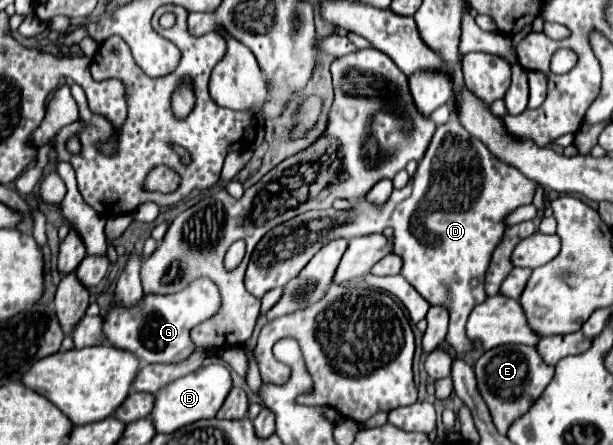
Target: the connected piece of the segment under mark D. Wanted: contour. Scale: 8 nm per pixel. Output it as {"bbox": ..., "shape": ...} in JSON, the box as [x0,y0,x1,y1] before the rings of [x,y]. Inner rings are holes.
{"bbox":[244,118,538,352],"shape":[[[450,118],[446,124],[438,126],[430,148],[426,150],[424,160],[420,160],[418,170],[414,178],[410,178],[408,186],[402,190],[394,190],[390,200],[382,208],[370,204],[368,200],[360,200],[352,202],[354,208],[346,212],[334,208],[312,210],[272,228],[252,252],[250,264],[246,268],[244,286],[252,296],[262,298],[268,290],[284,288],[294,276],[298,276],[298,272],[310,262],[310,256],[314,256],[326,242],[336,238],[350,240],[352,236],[362,236],[362,228],[394,228],[394,254],[402,258],[400,274],[410,280],[410,284],[424,300],[428,300],[430,304],[444,304],[450,310],[450,328],[446,342],[456,352],[468,352],[472,344],[466,336],[464,326],[472,308],[486,300],[484,274],[488,270],[490,256],[506,230],[504,216],[508,216],[518,206],[530,204],[536,186],[538,184],[534,184],[534,180],[522,176],[522,172],[518,172],[514,166],[500,162],[478,138],[470,136],[470,132],[466,132],[466,128],[460,126],[456,118]]]}

